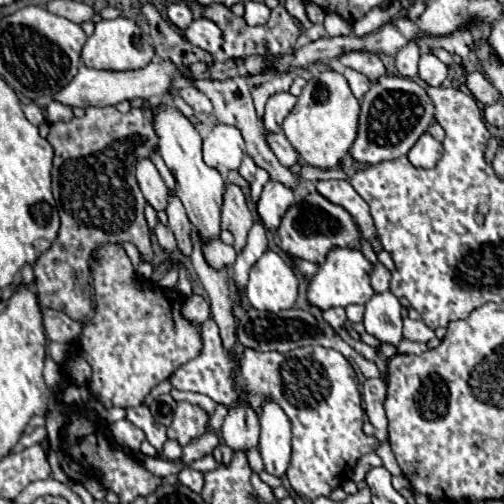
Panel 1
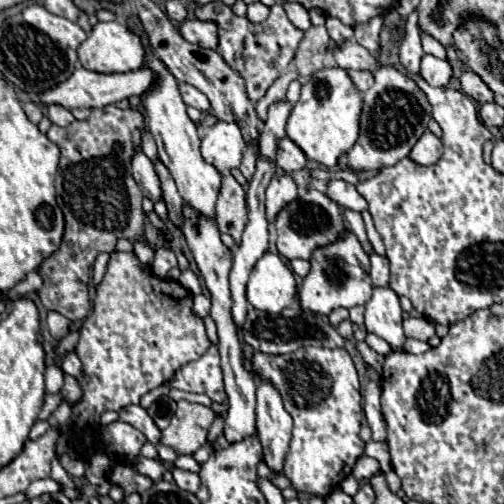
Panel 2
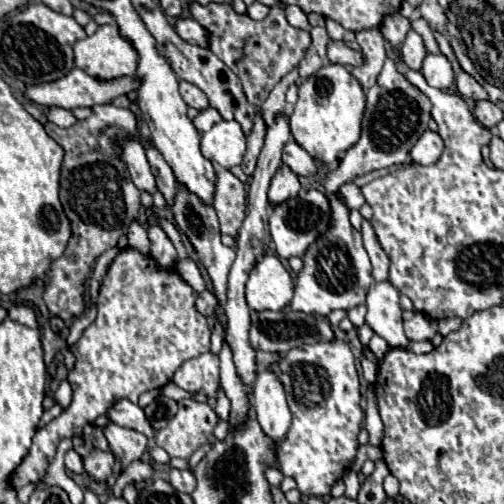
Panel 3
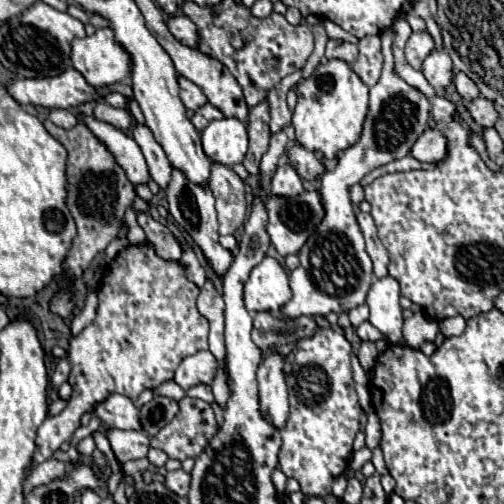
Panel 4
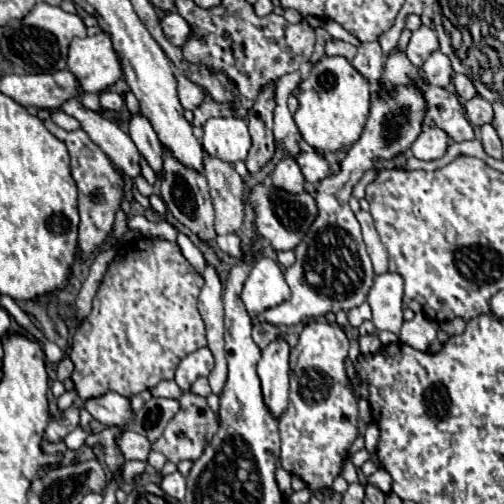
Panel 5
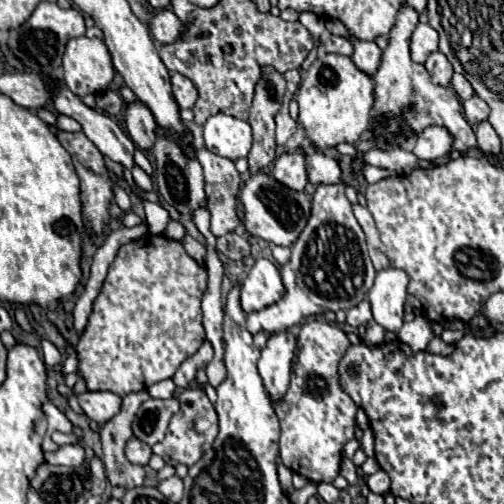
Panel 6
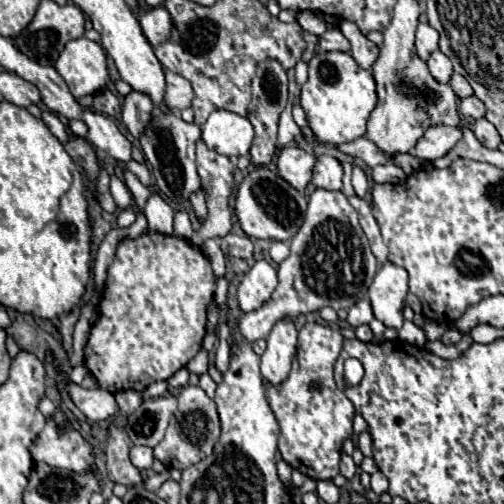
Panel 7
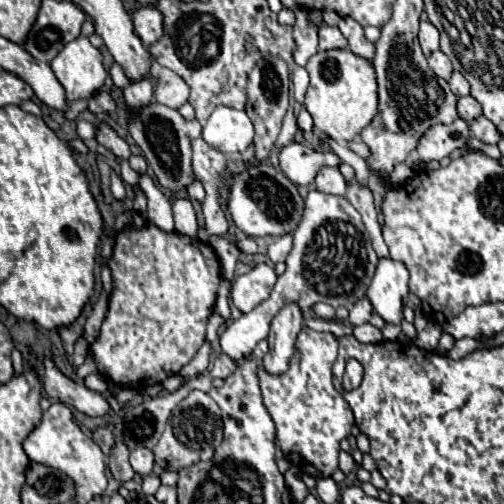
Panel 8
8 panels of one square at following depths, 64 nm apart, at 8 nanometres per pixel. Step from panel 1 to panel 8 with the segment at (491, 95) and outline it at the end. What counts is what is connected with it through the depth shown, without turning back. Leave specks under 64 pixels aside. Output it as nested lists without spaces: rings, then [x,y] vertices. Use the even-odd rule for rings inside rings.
[[[454,72],[452,78],[448,80],[450,84],[450,90],[456,94],[456,96],[466,96],[470,94],[470,84],[466,82],[466,78],[460,74],[460,72]]]

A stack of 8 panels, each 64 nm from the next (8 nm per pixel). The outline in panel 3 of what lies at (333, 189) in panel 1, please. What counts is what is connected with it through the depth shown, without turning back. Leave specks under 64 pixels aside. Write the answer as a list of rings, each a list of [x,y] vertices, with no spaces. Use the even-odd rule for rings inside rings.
[[[344,184],[340,188],[340,194],[344,198],[344,202],[350,206],[350,208],[360,208],[364,204],[364,196],[360,192],[360,188],[356,184]]]

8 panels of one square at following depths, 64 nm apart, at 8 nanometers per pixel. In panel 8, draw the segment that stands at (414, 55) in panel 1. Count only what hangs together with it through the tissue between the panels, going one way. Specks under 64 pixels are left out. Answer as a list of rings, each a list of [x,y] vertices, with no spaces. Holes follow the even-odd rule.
[[[422,22],[420,24],[420,46],[422,46],[422,52],[426,56],[430,56],[432,52],[436,52],[440,48],[440,32],[436,30],[436,26],[432,22]]]

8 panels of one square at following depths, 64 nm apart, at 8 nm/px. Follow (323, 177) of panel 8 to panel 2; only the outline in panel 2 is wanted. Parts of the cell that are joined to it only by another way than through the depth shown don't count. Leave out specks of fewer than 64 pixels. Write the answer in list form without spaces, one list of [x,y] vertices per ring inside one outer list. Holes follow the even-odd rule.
[[[288,138],[280,140],[278,142],[278,158],[276,158],[276,164],[286,170],[286,172],[296,172],[296,170],[302,170],[308,166],[308,160],[304,156],[304,152]]]

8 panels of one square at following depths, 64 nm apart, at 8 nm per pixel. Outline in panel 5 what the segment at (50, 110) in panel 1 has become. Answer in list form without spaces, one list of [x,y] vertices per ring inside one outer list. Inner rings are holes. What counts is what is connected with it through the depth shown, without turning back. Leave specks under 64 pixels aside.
[[[54,110],[52,112],[52,120],[60,126],[60,128],[64,128],[64,130],[78,130],[80,128],[80,124],[78,124],[78,120],[76,118],[72,118],[72,116],[68,116],[68,114],[64,114],[62,110]]]

